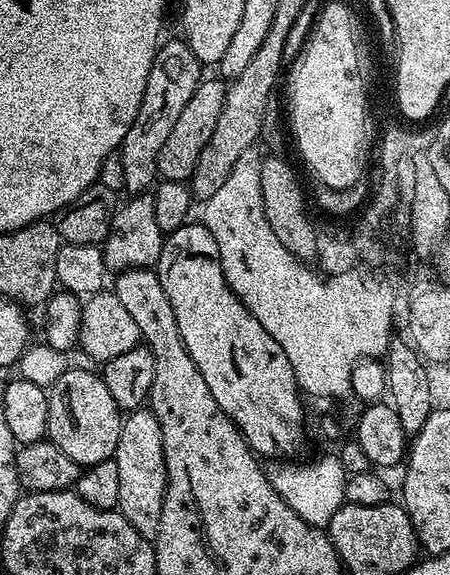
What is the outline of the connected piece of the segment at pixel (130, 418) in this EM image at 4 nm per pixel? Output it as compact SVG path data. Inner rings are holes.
M149 407L131 411L122 421L120 442L116 442L113 457L120 474L120 498L117 511L122 513L145 540L153 541L160 526L160 510L166 493L166 463L160 434L160 422L156 422Z

